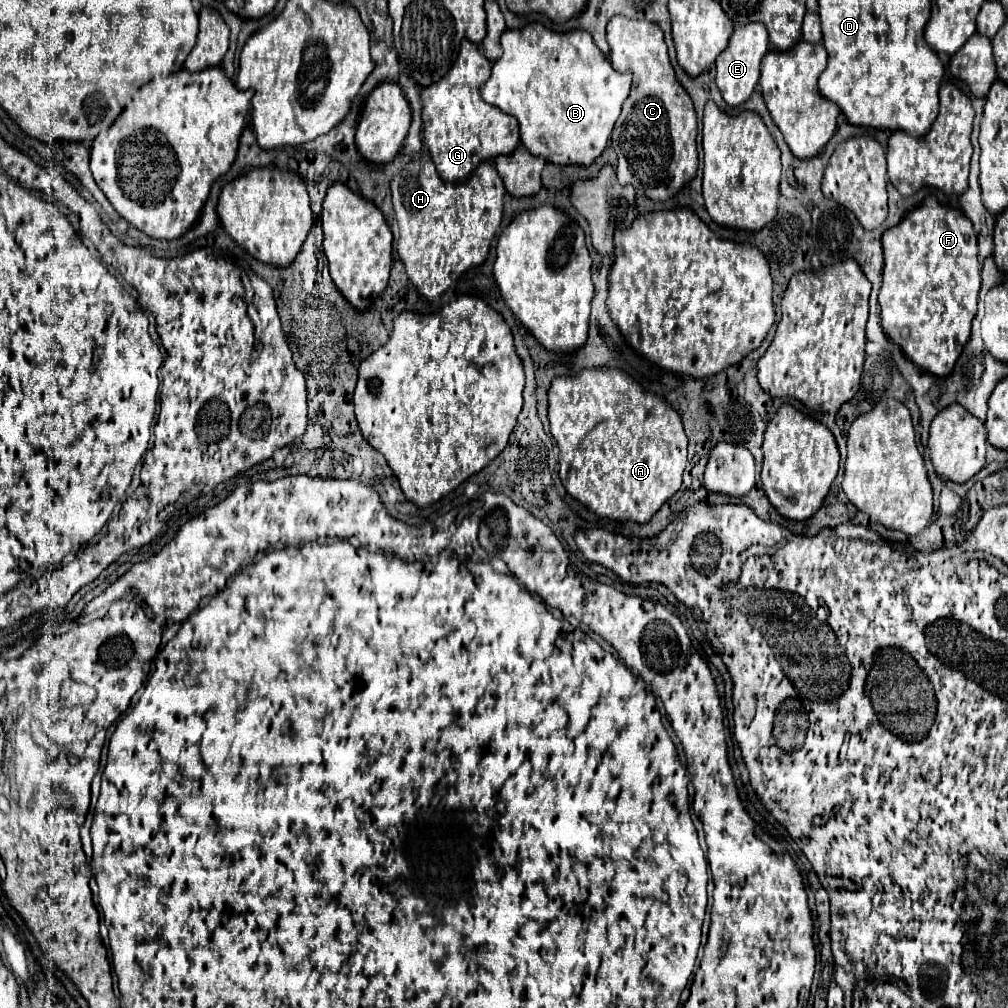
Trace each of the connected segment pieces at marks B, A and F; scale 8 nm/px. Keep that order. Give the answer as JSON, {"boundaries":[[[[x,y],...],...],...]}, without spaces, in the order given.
{"boundaries":[[[[540,23],[502,33],[502,57],[492,65],[492,77],[480,87],[486,103],[510,113],[520,123],[522,145],[532,155],[542,155],[556,165],[592,165],[608,145],[614,121],[630,93],[632,75],[618,73],[592,41],[590,33],[576,29],[564,33],[550,31]]],[[[586,369],[574,377],[554,379],[548,391],[550,433],[558,443],[560,481],[566,491],[592,513],[618,521],[648,523],[652,515],[680,489],[686,467],[686,433],[680,415],[658,395],[644,391],[618,369]]],[[[928,197],[920,207],[910,211],[902,223],[890,227],[884,237],[884,281],[878,295],[880,323],[884,333],[902,347],[906,357],[920,369],[946,377],[970,337],[970,325],[976,315],[980,291],[980,259],[976,245],[976,231],[960,211],[942,207],[936,197]]]]}

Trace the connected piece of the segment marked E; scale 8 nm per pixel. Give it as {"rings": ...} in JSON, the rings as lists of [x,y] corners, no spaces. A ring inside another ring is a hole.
{"rings":[[[750,23],[746,27],[734,29],[728,47],[716,59],[716,85],[718,85],[724,101],[730,107],[742,105],[756,89],[758,79],[760,79],[760,61],[766,55],[768,47],[770,47],[768,31],[762,23]]]}

